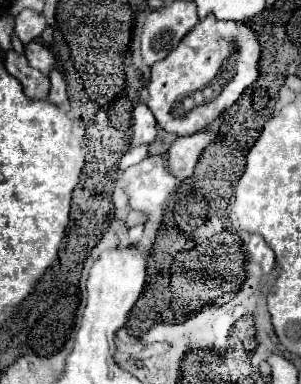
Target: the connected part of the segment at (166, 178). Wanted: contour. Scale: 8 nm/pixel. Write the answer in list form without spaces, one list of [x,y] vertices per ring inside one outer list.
[[[149,155],[125,171],[125,193],[129,195],[129,205],[147,215],[151,223],[161,221],[163,203],[177,187],[177,179],[163,167],[163,163],[165,159],[161,155]]]

